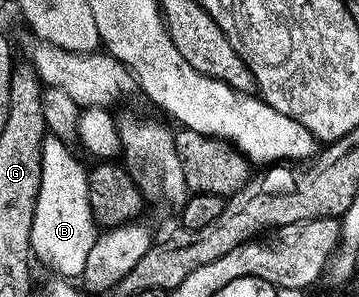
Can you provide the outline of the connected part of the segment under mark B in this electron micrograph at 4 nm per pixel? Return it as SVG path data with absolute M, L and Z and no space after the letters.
M52 136L46 137L45 141L41 146L41 179L39 180L38 196L37 202L34 204L34 218L33 223L31 224L30 232L30 244L32 246L32 253L34 255L41 257L51 269L54 270L57 274L62 274L62 279L65 280L77 280L82 277L84 272L84 265L87 261L87 254L91 249L92 242L95 237L95 223L93 217L91 216L91 204L87 200L87 188L89 187L89 176L86 170L86 167L81 167L81 162L68 150L66 143L62 139L55 138Z

